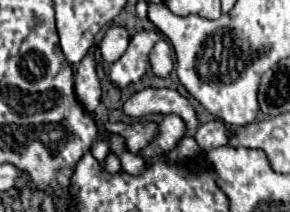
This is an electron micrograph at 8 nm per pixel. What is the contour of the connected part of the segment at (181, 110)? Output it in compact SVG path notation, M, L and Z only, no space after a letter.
M143 88L135 92L123 105L123 112L131 118L141 118L147 114L179 114L187 124L187 136L195 136L197 132L197 116L187 98L183 98L177 90L169 88Z

